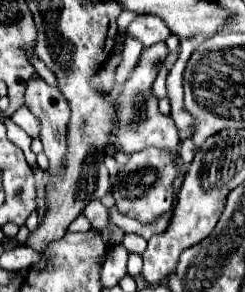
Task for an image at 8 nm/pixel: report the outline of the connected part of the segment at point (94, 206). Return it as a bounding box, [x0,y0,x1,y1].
[83,200,111,230]

